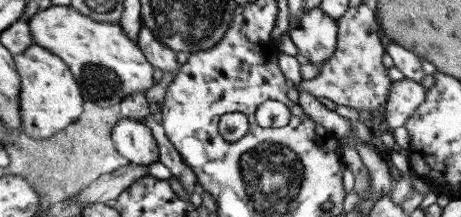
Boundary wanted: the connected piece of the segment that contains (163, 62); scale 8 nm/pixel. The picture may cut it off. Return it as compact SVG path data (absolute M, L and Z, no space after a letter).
M142 21L142 28L140 28L140 34L137 37L137 45L141 48L144 56L150 61L150 64L154 65L154 68L159 68L163 72L172 72L176 74L180 68L180 64L176 60L176 52L167 47L166 43L161 43L156 37L152 36L151 32L144 26Z

